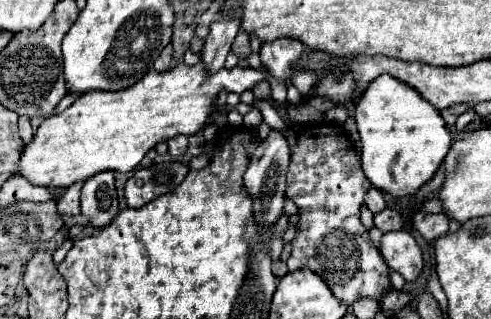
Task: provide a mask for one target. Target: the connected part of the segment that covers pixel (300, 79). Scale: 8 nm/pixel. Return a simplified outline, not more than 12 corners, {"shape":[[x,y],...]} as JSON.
{"shape":[[296,71],[291,83],[303,97],[311,95],[317,75]]}

